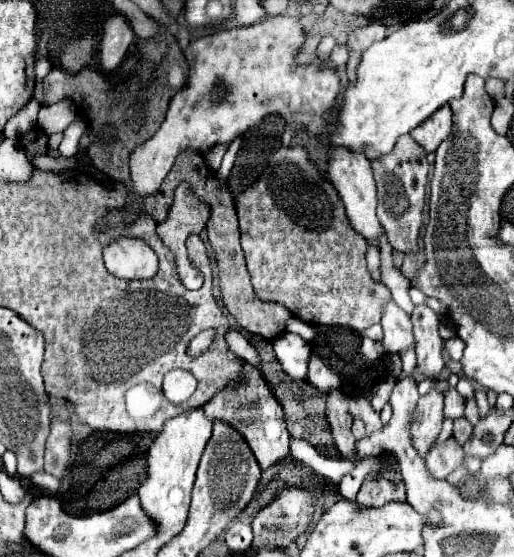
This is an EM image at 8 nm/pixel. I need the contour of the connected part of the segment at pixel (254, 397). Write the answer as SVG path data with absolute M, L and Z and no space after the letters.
M250 364L246 366L246 384L230 392L218 392L212 402L204 404L204 414L210 420L224 420L228 426L236 428L254 452L262 470L268 470L290 452L290 434L286 430L282 406L272 398L262 376Z

